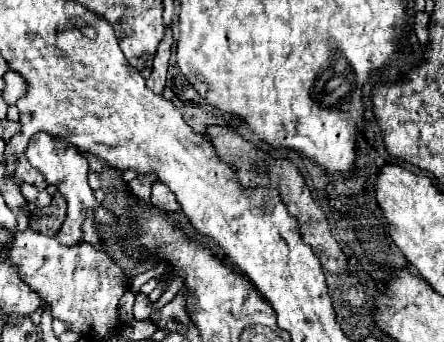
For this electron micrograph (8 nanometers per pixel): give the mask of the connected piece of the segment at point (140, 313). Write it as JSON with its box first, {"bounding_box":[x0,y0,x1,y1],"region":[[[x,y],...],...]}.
{"bounding_box":[132,292,154,320],"region":[[[138,292],[136,294],[136,302],[134,302],[134,310],[132,310],[134,318],[136,320],[146,320],[146,318],[150,318],[152,312],[154,312],[154,304],[148,300],[146,294]]]}

